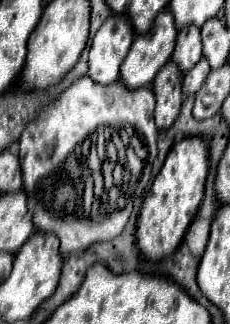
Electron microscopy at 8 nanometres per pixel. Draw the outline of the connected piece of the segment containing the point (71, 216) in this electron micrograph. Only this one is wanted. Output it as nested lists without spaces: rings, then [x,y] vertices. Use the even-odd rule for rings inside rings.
[[[90,76],[76,78],[52,104],[42,108],[42,112],[32,120],[22,136],[20,136],[20,164],[22,164],[22,176],[24,176],[24,190],[28,194],[28,206],[34,210],[34,226],[40,232],[54,232],[60,238],[60,252],[72,254],[82,252],[88,246],[96,242],[108,242],[122,234],[130,212],[132,212],[132,194],[138,194],[146,188],[152,172],[152,162],[156,158],[156,136],[158,128],[154,124],[154,92],[152,88],[138,88],[128,90],[122,80],[100,86]],[[98,128],[136,128],[138,136],[146,140],[146,160],[142,160],[142,168],[138,172],[132,172],[132,180],[124,182],[118,196],[110,196],[104,188],[102,174],[96,174],[88,166],[88,154],[90,154],[90,142],[94,132]]]

